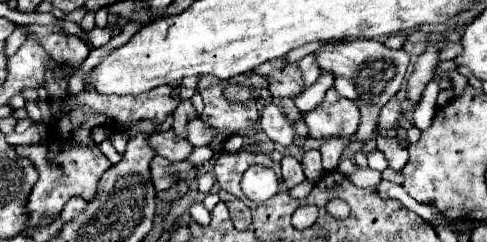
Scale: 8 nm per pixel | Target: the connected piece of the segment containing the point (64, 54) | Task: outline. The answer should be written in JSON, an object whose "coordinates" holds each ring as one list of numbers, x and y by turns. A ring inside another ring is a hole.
{"coordinates":[[61,33,47,35,39,43,43,45,45,53,57,65,63,65,63,67,79,67,87,59,87,55,91,51,83,39,67,37,67,35,61,35]]}

